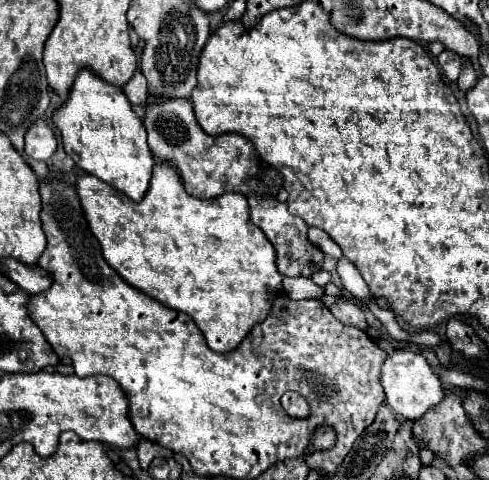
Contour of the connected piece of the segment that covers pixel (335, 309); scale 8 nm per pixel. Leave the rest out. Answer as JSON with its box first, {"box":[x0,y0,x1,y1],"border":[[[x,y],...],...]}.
{"box":[331,303,367,331],"border":[[[339,303],[339,305],[331,307],[331,313],[343,325],[351,325],[351,327],[367,331],[367,321],[365,321],[365,315],[363,315],[363,311],[359,307],[355,307],[351,303]]]}

